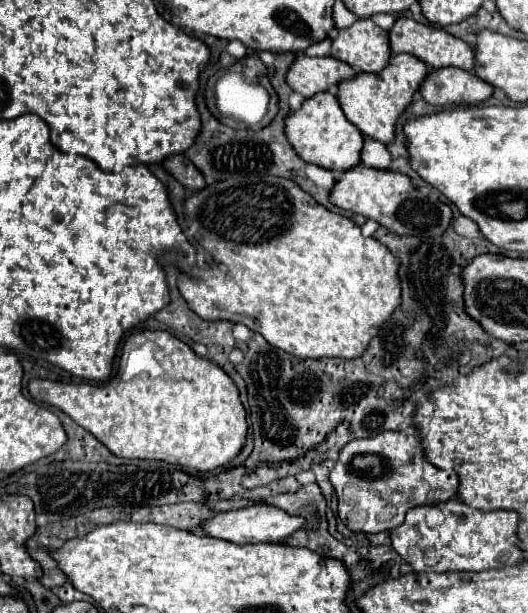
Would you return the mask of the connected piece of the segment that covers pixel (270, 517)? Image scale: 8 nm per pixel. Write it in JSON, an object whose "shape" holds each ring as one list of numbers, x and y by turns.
{"shape":[[255,504,243,510,233,510,233,512,221,512,209,524,205,524,203,532,221,538,221,540,231,540,235,544,261,544,261,542,281,542,289,538,293,532,305,528,305,518,303,516,289,516,281,508,269,506,269,504]]}

